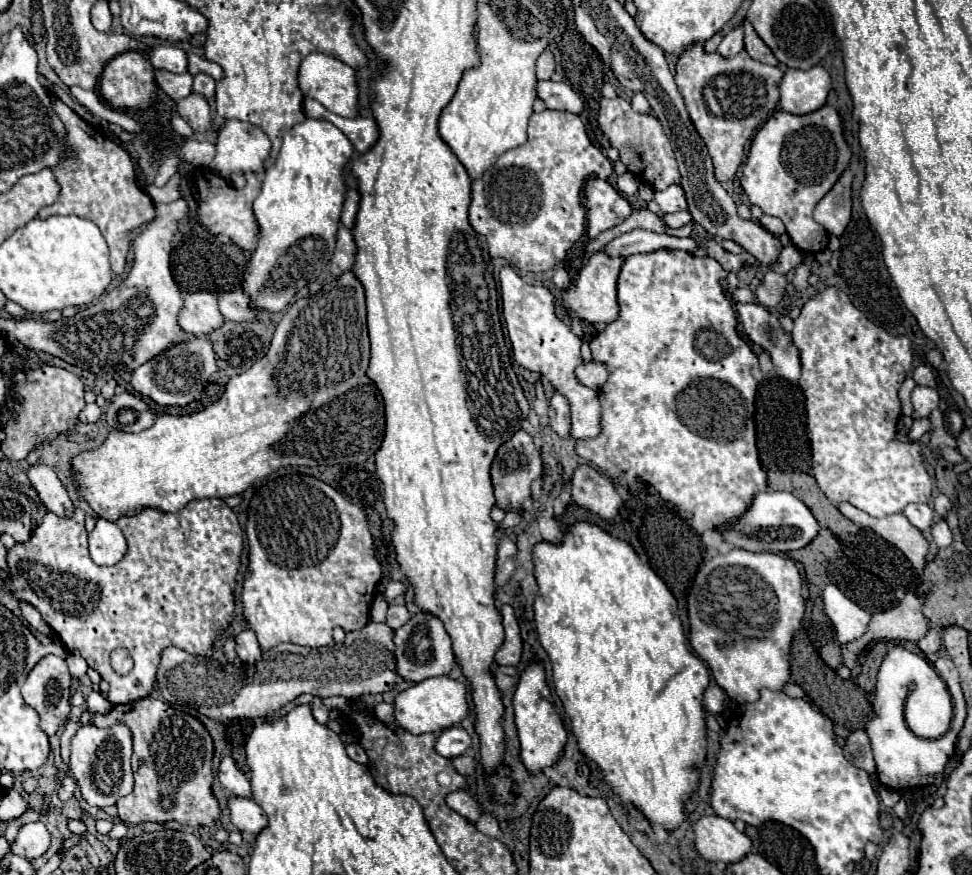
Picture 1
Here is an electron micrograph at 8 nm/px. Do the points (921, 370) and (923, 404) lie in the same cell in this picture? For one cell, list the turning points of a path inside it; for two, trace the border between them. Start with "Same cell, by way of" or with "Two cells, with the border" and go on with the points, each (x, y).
Two cells, with the border (917, 385), (936, 388)

